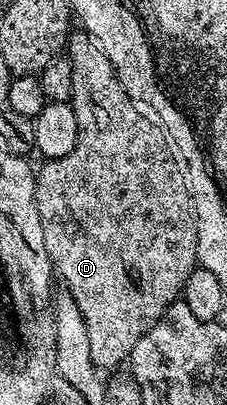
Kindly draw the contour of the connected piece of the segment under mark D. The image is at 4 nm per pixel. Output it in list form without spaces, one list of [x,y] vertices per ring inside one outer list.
[[[74,32],[71,33],[68,39],[68,57],[70,63],[72,64],[72,96],[70,97],[69,104],[76,112],[76,124],[78,125],[78,143],[76,148],[72,148],[72,152],[68,152],[68,156],[60,156],[59,158],[52,158],[46,161],[43,161],[40,169],[37,171],[34,183],[36,184],[36,208],[40,212],[40,224],[44,228],[44,244],[46,245],[46,251],[50,257],[51,267],[56,271],[57,277],[58,274],[62,277],[62,282],[64,285],[65,293],[68,293],[72,296],[72,300],[76,304],[76,308],[80,308],[80,316],[84,316],[84,324],[88,328],[88,349],[92,352],[92,360],[94,365],[99,368],[105,368],[105,366],[114,366],[110,368],[118,368],[118,366],[127,361],[132,352],[132,348],[136,344],[136,340],[140,340],[140,336],[144,336],[144,332],[148,332],[157,322],[166,315],[166,310],[176,301],[179,301],[182,289],[184,284],[188,280],[188,276],[194,270],[194,267],[198,265],[198,228],[195,222],[195,219],[192,217],[192,195],[188,185],[188,179],[186,176],[185,169],[176,157],[175,151],[172,149],[172,143],[169,138],[166,136],[165,130],[162,129],[161,125],[149,113],[143,112],[138,103],[132,101],[128,96],[128,92],[120,84],[118,79],[118,74],[114,70],[114,65],[108,60],[108,56],[104,56],[104,52],[98,49],[97,45],[92,41],[89,34],[85,32]]]

